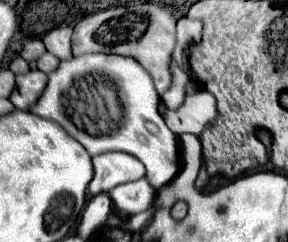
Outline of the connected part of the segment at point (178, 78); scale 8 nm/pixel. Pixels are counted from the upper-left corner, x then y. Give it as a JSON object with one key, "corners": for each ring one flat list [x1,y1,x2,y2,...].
{"corners":[[173,65,173,85,171,89,161,97,163,103,167,105,167,109,177,109,183,103,185,97,185,83,187,83,187,75]]}

